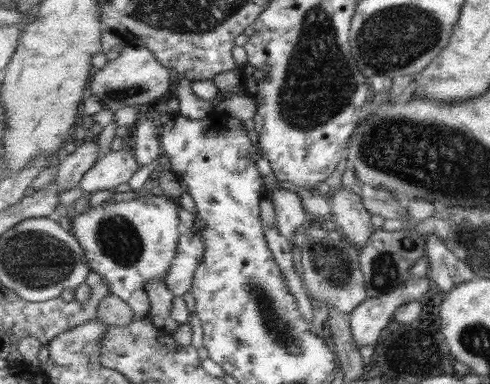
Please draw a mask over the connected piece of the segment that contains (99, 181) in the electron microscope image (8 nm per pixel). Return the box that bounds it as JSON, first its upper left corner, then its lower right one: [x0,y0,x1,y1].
[81,149,140,193]

